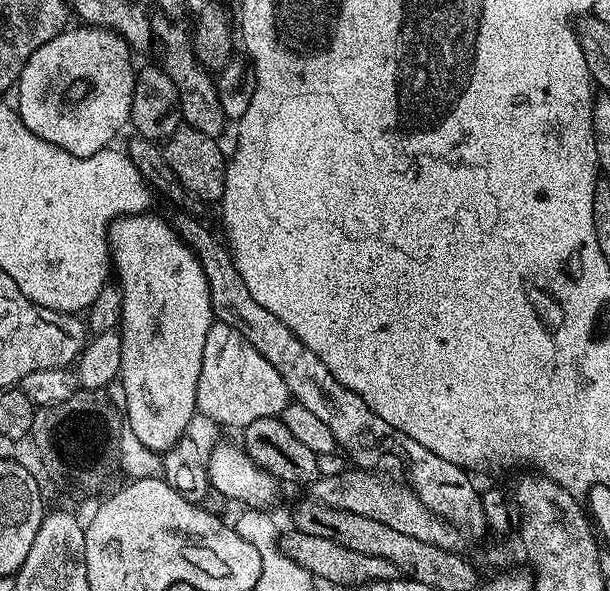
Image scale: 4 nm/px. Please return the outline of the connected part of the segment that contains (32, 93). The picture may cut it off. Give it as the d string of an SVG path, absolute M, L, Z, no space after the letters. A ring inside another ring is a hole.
M85 24L79 27L79 30L63 30L61 34L48 40L48 44L32 52L16 83L16 109L22 123L33 134L40 136L48 144L83 158L107 149L113 143L110 141L121 132L122 125L125 127L129 123L136 65L134 66L134 58L130 55L131 43L121 34L105 28L91 28Z

